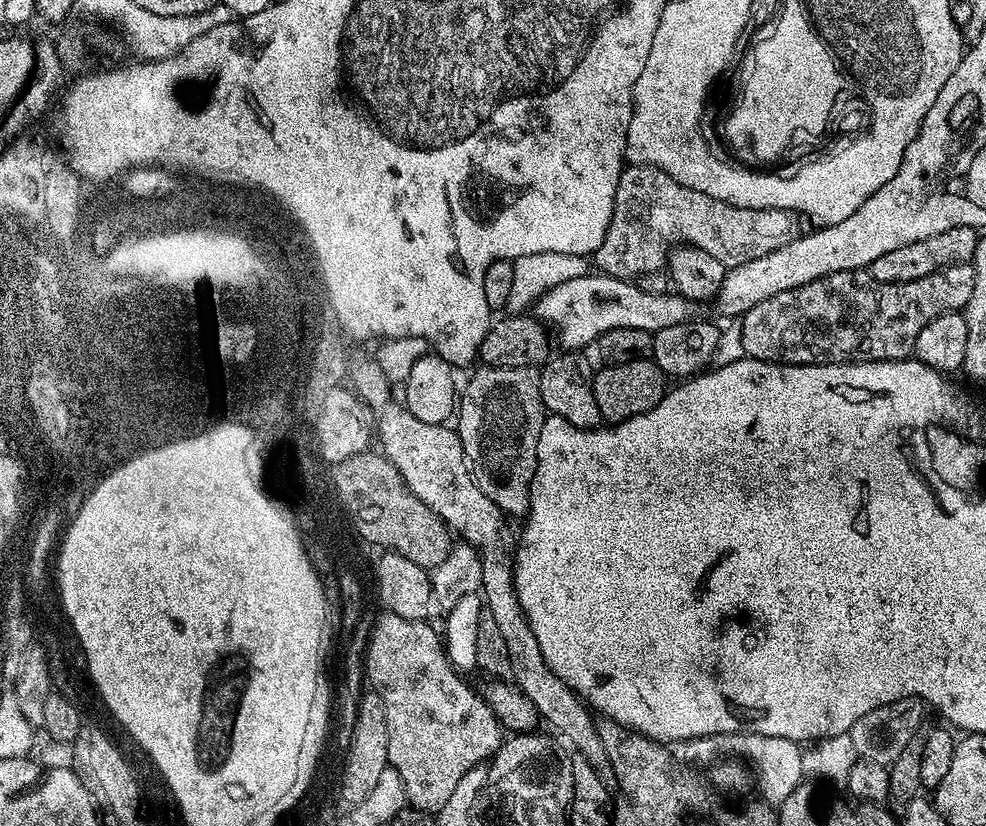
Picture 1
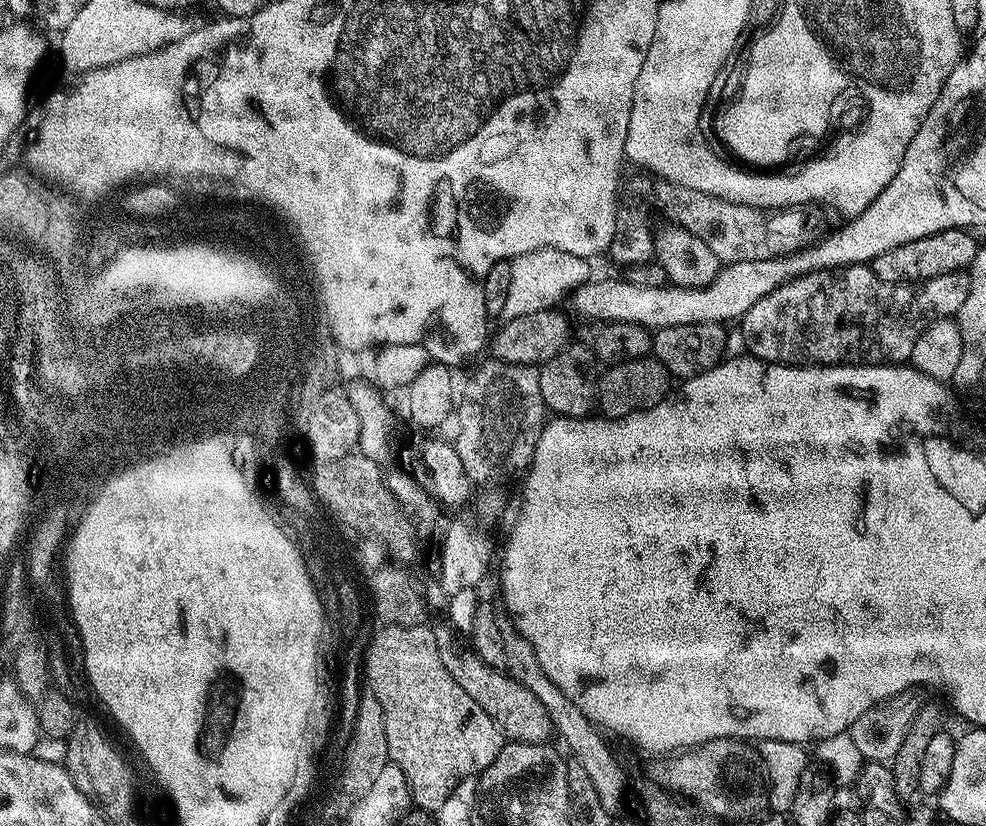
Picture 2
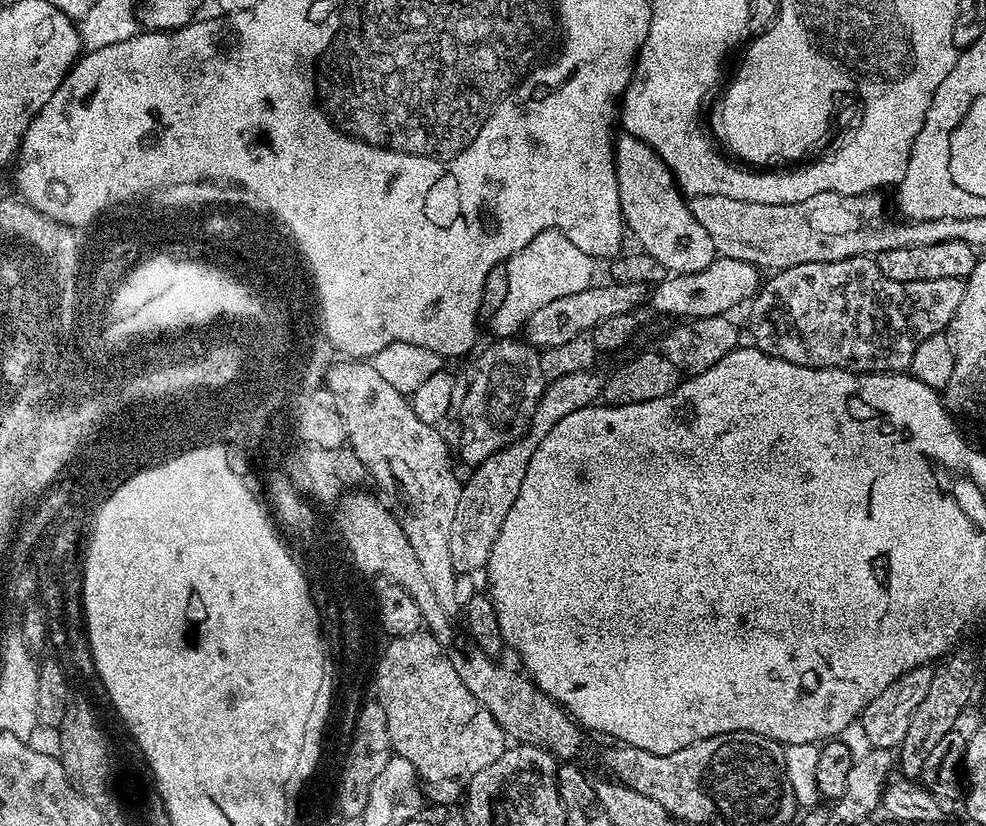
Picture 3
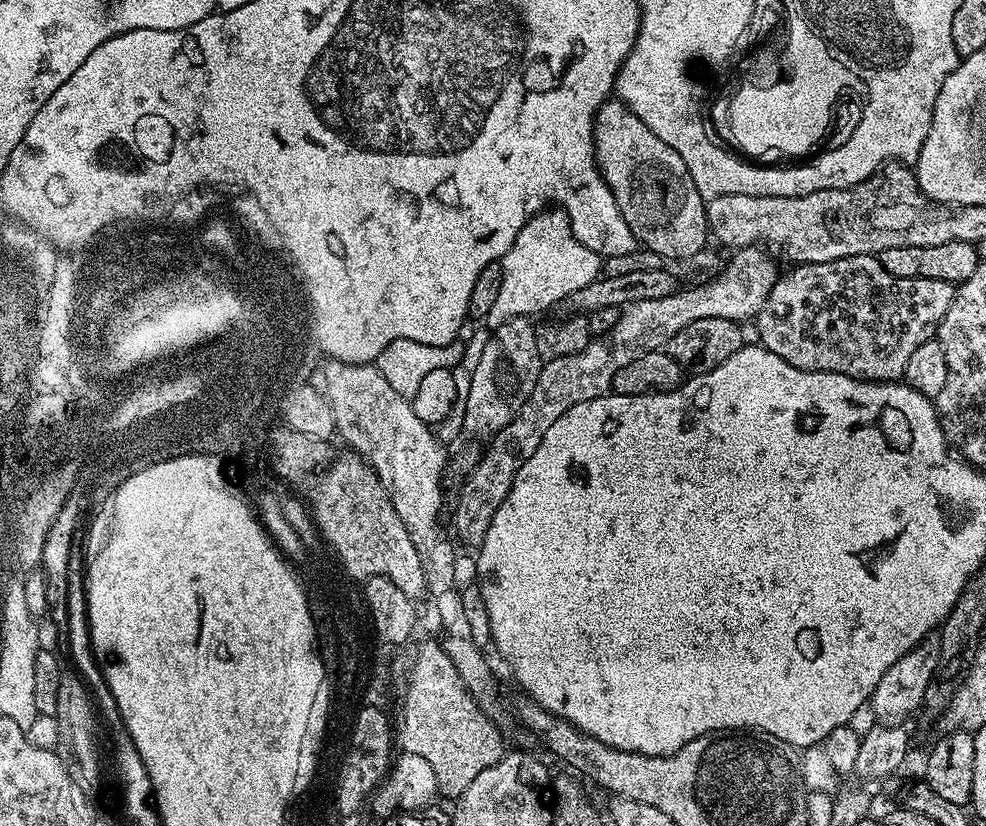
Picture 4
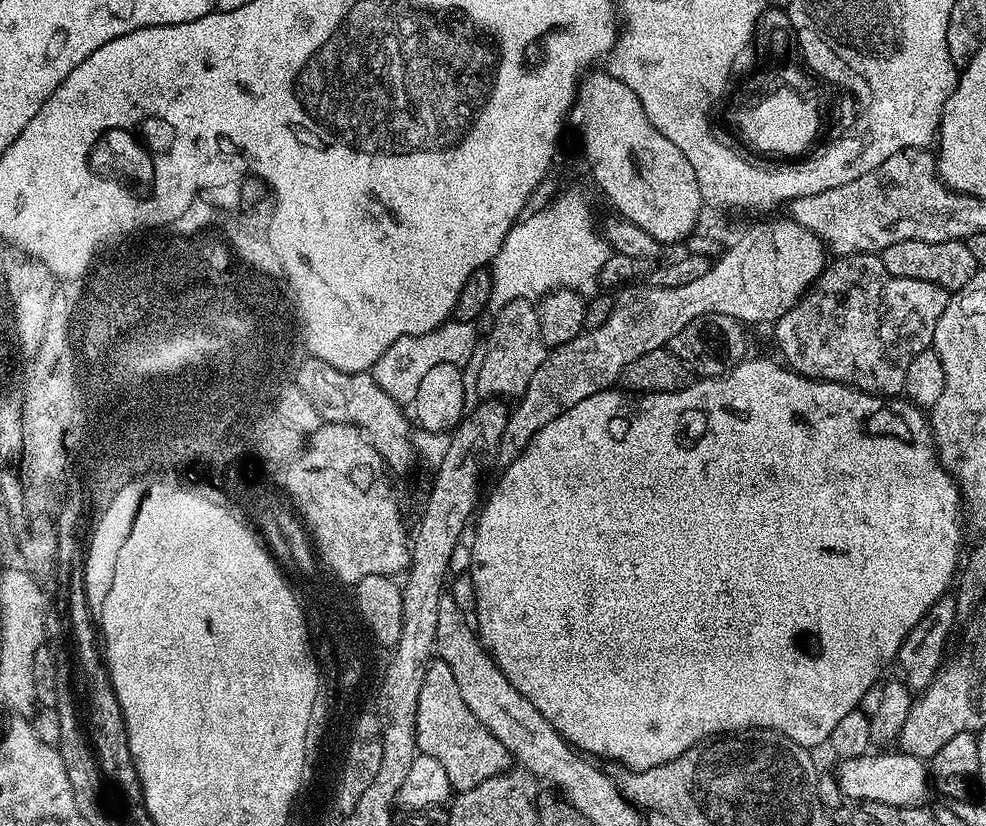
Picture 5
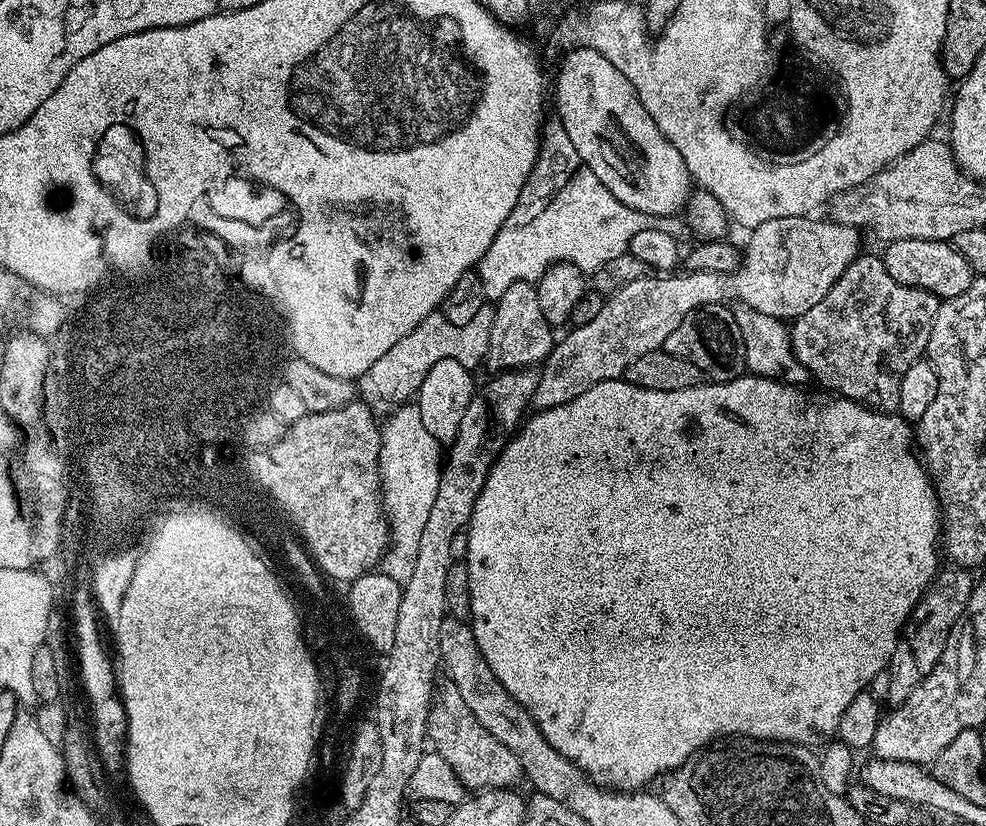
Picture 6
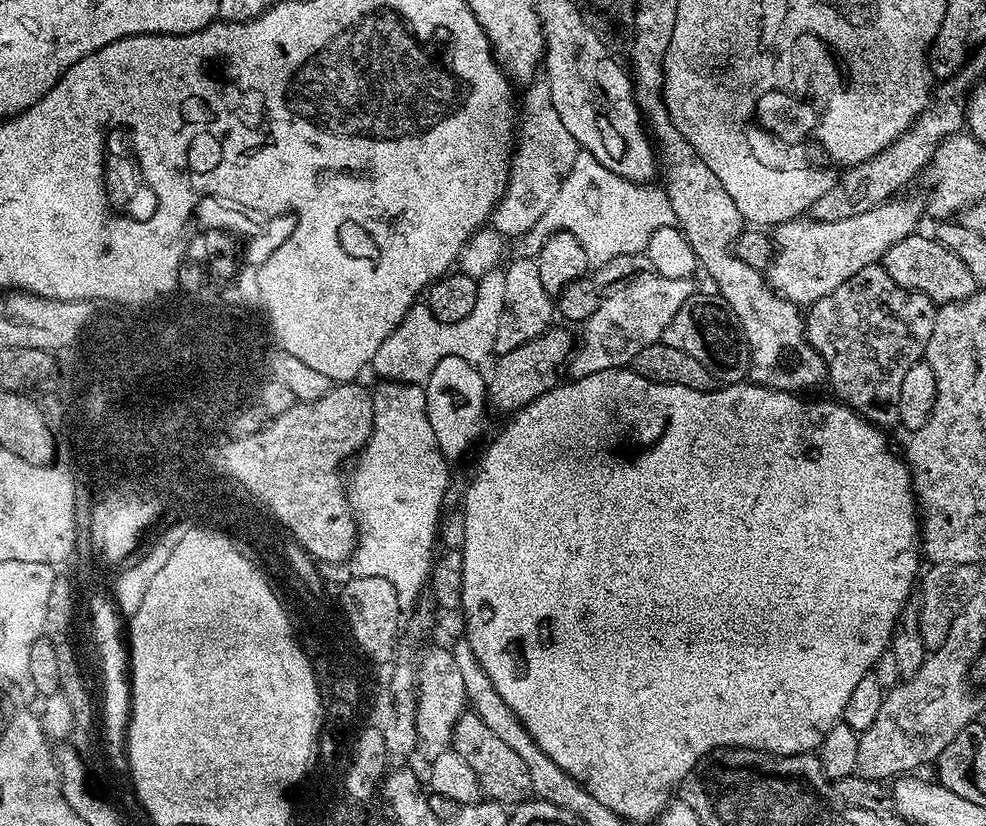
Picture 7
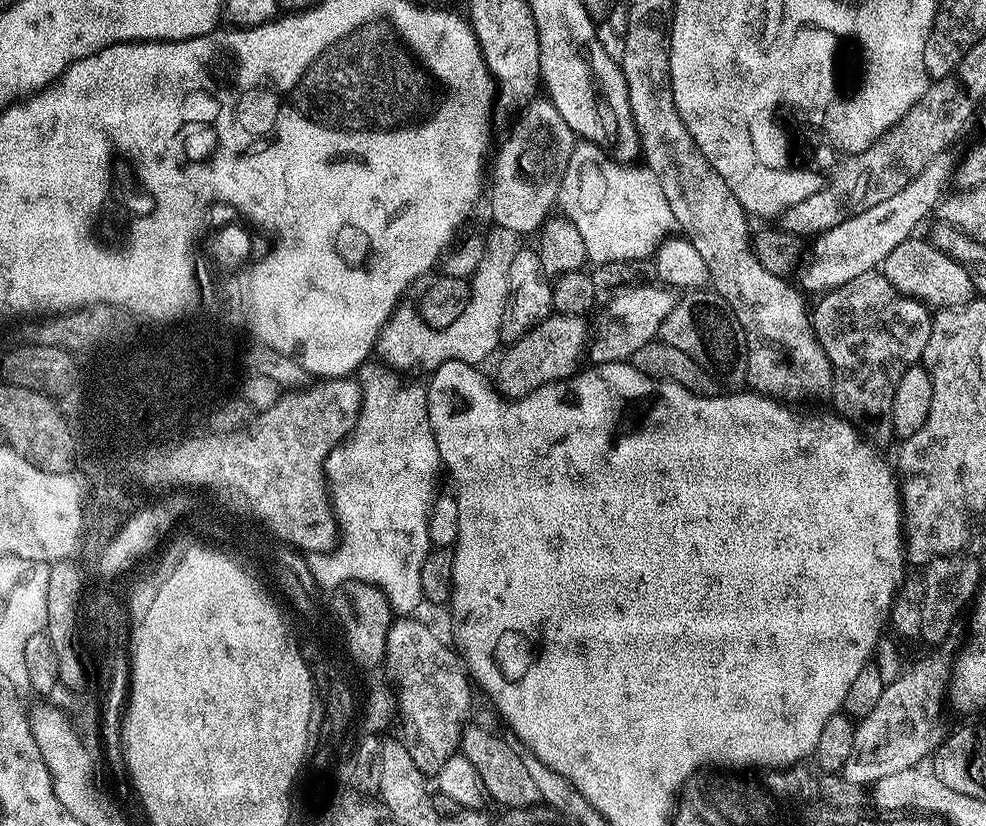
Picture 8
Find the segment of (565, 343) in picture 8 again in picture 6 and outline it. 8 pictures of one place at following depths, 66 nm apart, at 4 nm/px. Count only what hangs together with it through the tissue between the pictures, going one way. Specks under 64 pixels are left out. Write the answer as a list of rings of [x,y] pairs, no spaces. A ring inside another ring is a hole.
[[[509,370],[491,377],[493,380],[484,389],[477,391],[468,403],[466,414],[456,431],[456,437],[447,445],[442,460],[438,495],[434,507],[426,518],[422,539],[418,542],[418,559],[414,561],[414,574],[405,581],[398,602],[398,626],[394,630],[394,646],[388,660],[404,660],[408,666],[412,656],[412,630],[428,630],[428,616],[446,616],[446,570],[454,562],[450,554],[450,542],[454,534],[467,529],[474,502],[482,494],[482,486],[502,454],[509,440],[516,435],[526,413],[529,411],[539,375],[532,370]]]

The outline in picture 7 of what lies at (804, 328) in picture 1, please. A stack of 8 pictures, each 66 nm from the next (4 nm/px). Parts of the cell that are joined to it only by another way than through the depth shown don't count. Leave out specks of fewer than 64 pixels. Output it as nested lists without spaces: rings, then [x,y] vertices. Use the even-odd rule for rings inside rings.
[[[883,263],[858,270],[858,274],[854,274],[854,278],[846,278],[838,290],[826,294],[826,298],[811,305],[806,312],[808,342],[828,368],[826,384],[832,387],[831,395],[874,427],[881,430],[895,429],[900,422],[898,393],[902,391],[902,381],[910,366],[924,360],[924,351],[934,330],[936,310],[937,305],[926,294],[898,286],[898,282],[890,278]]]

